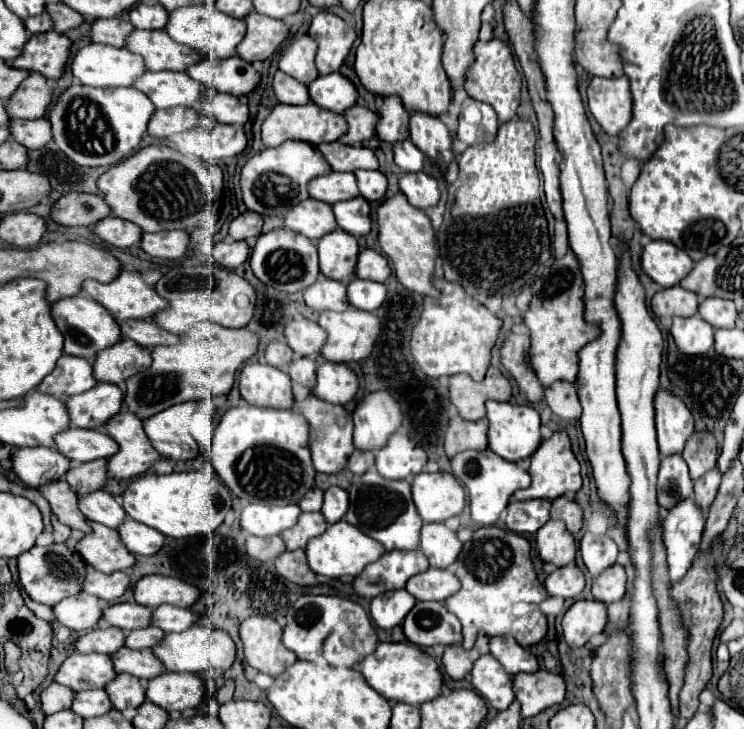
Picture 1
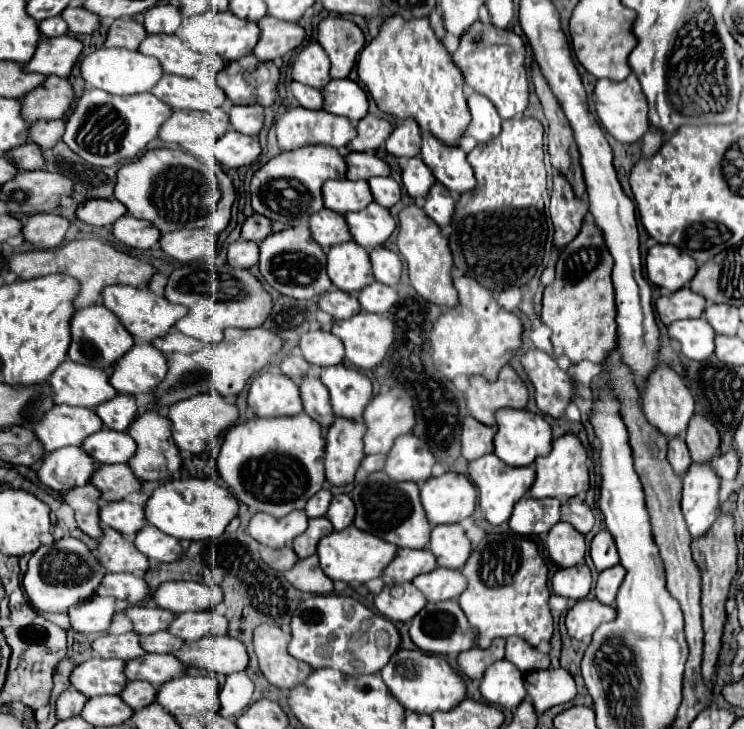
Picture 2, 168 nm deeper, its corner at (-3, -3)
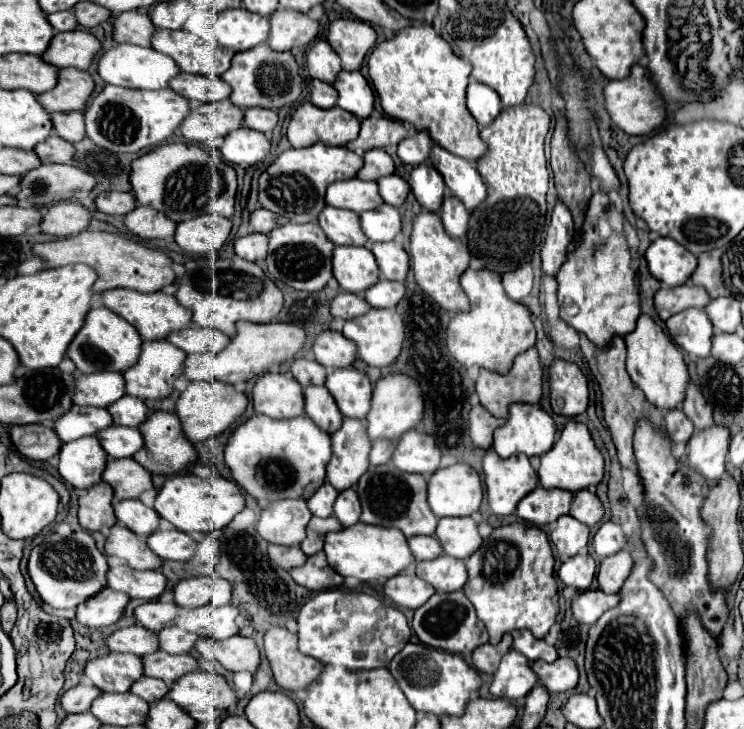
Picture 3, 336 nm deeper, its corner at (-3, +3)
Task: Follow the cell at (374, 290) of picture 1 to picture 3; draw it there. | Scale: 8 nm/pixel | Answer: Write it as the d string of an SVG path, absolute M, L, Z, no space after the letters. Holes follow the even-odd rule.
M378 280L364 292L364 298L372 308L394 308L402 300L402 296L404 296L404 284L388 280Z

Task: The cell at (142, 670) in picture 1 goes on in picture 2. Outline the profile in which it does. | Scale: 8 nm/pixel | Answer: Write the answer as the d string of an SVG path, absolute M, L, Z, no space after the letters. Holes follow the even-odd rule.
M146 654L130 660L124 674L128 680L146 680L158 688L164 682L184 674L184 670L184 664L174 654Z

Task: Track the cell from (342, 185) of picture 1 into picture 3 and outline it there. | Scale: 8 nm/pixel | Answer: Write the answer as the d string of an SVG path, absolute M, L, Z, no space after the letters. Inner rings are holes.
M350 178L344 182L332 182L326 192L326 204L334 208L346 208L352 212L366 212L384 204L378 194L376 182L364 182Z

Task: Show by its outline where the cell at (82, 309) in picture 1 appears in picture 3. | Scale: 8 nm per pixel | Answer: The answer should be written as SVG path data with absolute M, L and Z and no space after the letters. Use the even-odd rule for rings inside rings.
M100 306L100 308L92 308L86 314L84 326L68 346L68 356L76 364L76 370L80 372L102 372L102 370L124 372L132 364L136 364L140 354L140 344L142 344L142 338L136 332L136 328L132 328L132 324L112 314L108 308Z

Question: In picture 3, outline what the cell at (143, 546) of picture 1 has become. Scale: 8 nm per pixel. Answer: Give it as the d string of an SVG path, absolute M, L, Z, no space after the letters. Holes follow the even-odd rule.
M156 530L146 538L146 544L162 560L186 562L196 552L196 540L180 530Z

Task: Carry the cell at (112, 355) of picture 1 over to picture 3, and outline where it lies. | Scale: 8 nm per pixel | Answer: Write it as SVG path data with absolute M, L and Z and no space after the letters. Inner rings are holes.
M144 340L140 356L138 356L138 362L124 372L126 394L138 396L142 400L166 398L172 392L172 382L182 372L184 358L186 358L186 354L180 348L176 348L174 344L168 344L166 340Z

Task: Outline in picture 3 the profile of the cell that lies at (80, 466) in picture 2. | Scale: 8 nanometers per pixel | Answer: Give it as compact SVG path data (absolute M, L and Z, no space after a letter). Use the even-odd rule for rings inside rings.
M86 436L68 444L62 444L58 454L58 472L62 480L74 488L90 488L102 480L108 454L96 444L94 436Z

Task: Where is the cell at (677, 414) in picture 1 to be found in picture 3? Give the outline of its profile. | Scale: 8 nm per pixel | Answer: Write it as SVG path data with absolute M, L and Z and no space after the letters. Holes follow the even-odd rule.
M646 314L638 318L638 324L634 332L624 336L628 346L628 358L626 358L626 370L636 384L644 392L644 396L660 410L672 410L680 408L686 398L686 386L690 382L688 368L684 364L684 358L680 350L672 344L672 340L662 332L662 328Z

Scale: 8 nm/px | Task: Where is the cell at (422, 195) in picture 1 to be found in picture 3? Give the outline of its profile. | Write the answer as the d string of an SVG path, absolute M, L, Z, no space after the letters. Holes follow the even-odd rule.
M446 192L442 208L440 208L440 218L450 236L464 238L464 228L468 228L468 216L470 214L466 212L464 204L456 196Z

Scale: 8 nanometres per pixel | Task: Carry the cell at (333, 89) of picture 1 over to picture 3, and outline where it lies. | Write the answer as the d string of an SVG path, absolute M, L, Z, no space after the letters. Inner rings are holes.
M340 72L332 84L338 92L338 106L356 118L370 116L374 110L374 92L360 72Z

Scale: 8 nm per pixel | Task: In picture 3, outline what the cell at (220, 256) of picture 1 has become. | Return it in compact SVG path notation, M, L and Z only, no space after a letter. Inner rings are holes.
M248 234L242 236L234 242L234 252L250 262L258 262L266 258L266 244L268 244L268 236L264 234Z

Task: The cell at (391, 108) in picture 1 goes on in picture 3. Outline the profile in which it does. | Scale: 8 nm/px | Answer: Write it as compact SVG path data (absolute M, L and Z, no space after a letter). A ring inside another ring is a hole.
M420 130L398 144L398 158L406 164L416 166L416 164L428 160L430 148L432 148L432 140L430 140L428 132Z

